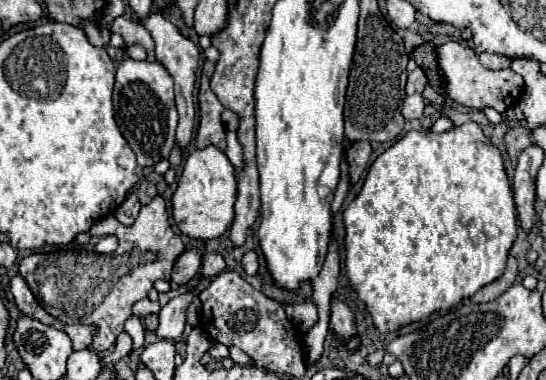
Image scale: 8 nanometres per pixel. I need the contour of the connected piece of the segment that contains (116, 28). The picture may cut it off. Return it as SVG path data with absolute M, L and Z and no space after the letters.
M120 16L112 22L112 32L120 34L126 42L126 46L132 46L132 44L142 44L146 50L148 50L148 60L156 62L156 56L154 56L154 44L152 44L152 38L150 34L146 32L146 28L138 22L138 20L128 20L126 16Z

